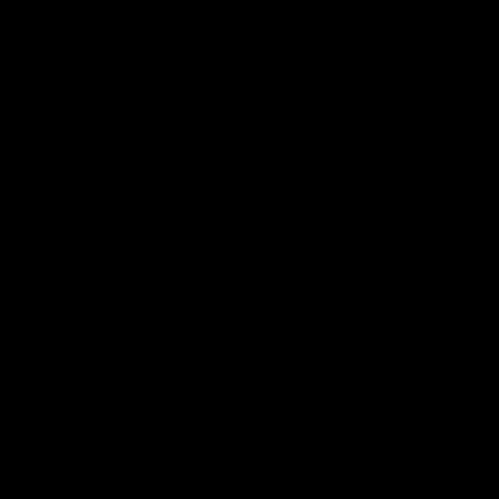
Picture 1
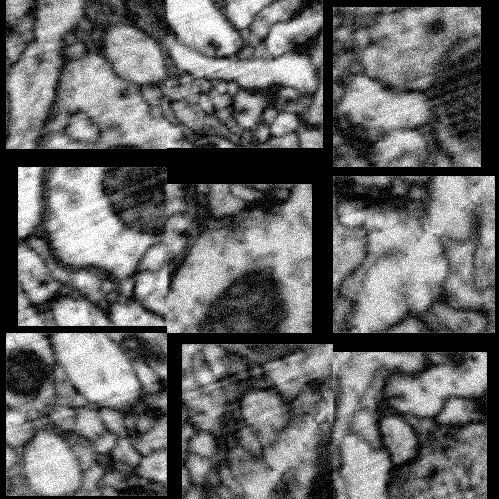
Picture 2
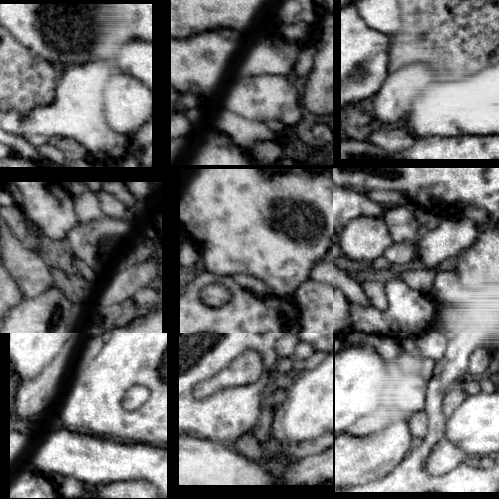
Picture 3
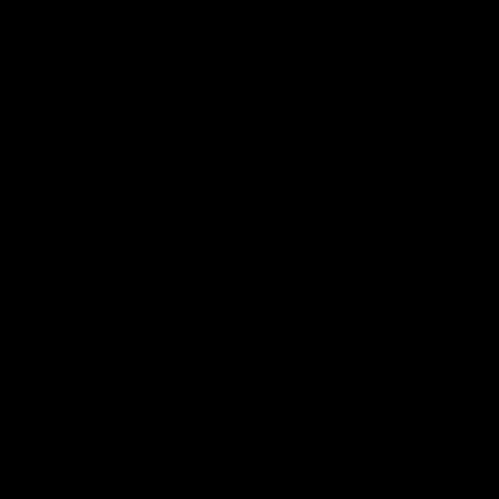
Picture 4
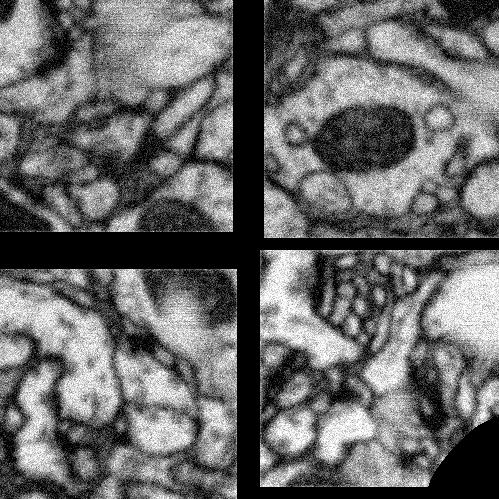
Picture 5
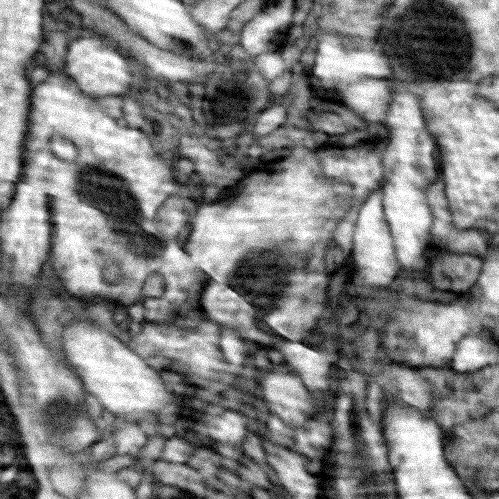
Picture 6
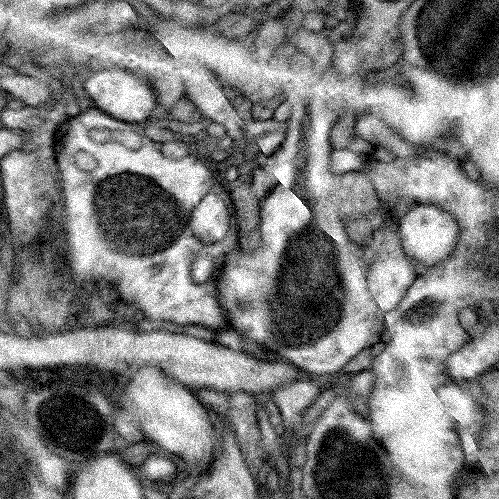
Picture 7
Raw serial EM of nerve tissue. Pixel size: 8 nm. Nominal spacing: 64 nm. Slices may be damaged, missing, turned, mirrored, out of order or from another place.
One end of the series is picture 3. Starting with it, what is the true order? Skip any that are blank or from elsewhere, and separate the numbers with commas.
3, 6, 2, 5, 7

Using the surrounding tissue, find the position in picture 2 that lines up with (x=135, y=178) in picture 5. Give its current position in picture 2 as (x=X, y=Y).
(x=237, y=382)

